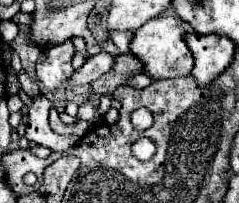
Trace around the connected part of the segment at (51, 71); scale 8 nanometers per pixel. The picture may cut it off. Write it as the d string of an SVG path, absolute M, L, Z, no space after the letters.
M66 40L64 44L48 46L42 50L38 62L36 62L36 74L40 80L40 86L48 92L58 90L66 80L72 76L72 56L74 56L74 44L72 40Z

